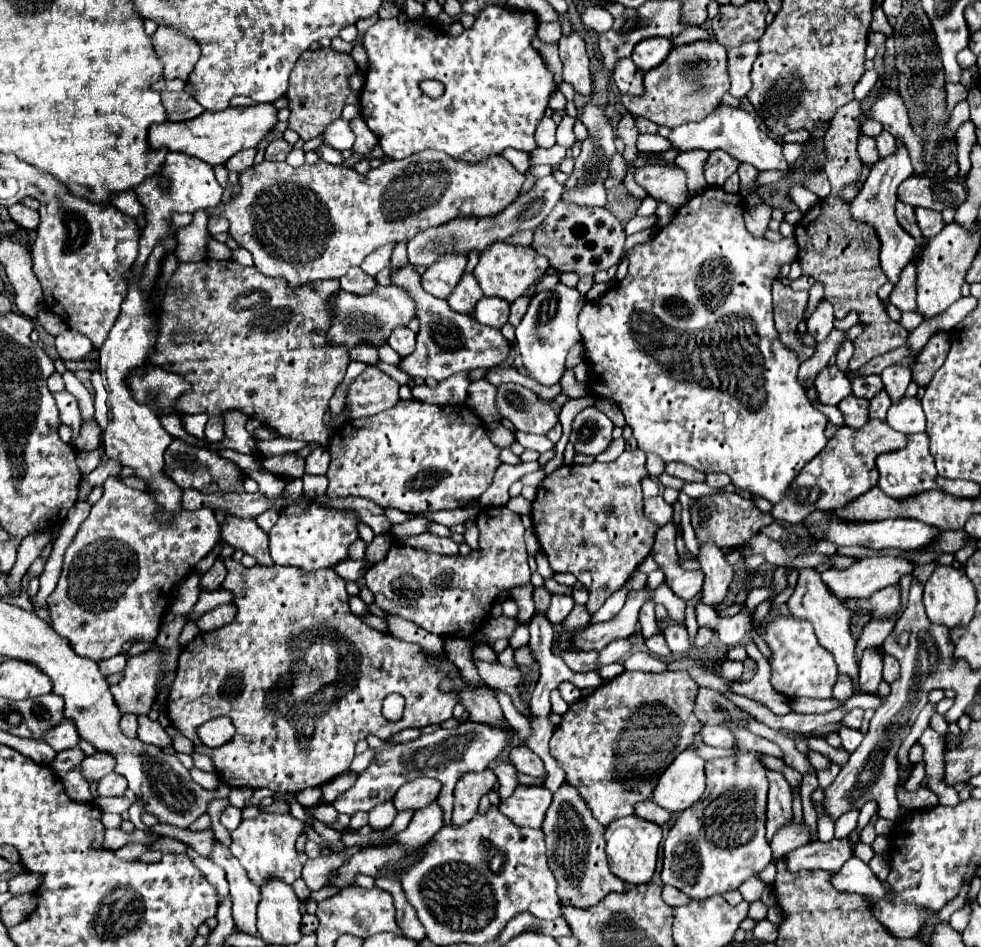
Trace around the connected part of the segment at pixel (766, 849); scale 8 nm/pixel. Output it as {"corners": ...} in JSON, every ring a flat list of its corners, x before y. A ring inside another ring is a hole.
{"corners":[[737,749,737,755,735,757,727,757,727,759,721,759,721,761,707,761,705,765,705,773,707,773,707,789,703,793,703,797,697,801,697,805,681,811,665,839,665,849,663,849,663,871,661,871,661,881,665,885,673,885,677,887,679,891,683,891,685,895,693,897,693,899,705,899,705,897,711,897,715,893,723,895,725,891,733,891,733,889,739,889,739,885,749,879,749,877,757,877,769,863,771,863,771,847,769,847,769,841,765,837,765,803,767,803,767,777,765,777,765,767,761,765,759,761,759,753,755,751,741,751]]}

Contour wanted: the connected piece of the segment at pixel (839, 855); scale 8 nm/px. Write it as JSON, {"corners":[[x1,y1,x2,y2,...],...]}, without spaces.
{"corners":[[833,837,829,843,815,841,795,851,789,851,785,857,791,871,799,871,799,869,839,871,843,863,853,857,853,843,849,837,843,839]]}

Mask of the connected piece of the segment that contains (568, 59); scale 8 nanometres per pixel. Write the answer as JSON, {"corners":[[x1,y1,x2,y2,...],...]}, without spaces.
{"corners":[[577,31,559,39,559,57,563,61,563,81,569,81,581,95,589,95,593,91,591,63,585,41]]}

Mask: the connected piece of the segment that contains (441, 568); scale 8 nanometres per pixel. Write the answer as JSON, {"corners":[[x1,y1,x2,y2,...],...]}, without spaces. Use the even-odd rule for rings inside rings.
{"corners":[[483,507,477,515,477,527,479,527,479,549,471,551,467,557,463,555,445,557,423,549,413,549,409,545,395,541,387,557,371,565,365,573,365,581,375,597,375,605,379,605,385,613,401,615,435,635,449,635,449,637,463,637,463,639,471,639,473,635,477,635,477,631,483,627,485,619,489,617,493,601,497,599,499,593,507,589,531,585,531,571,527,563,529,557,523,541,525,527,521,523,521,517,509,511,507,507]]}

